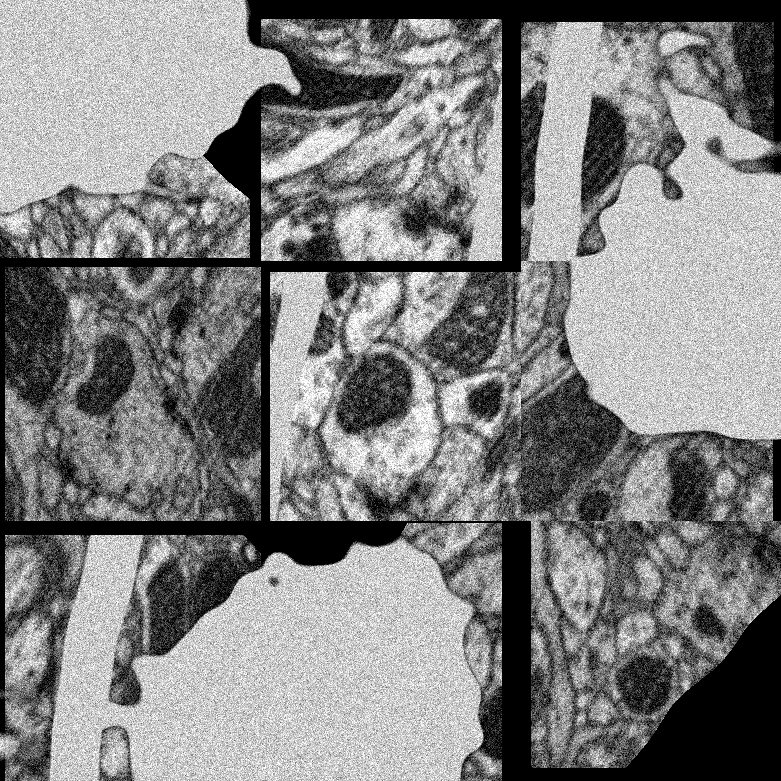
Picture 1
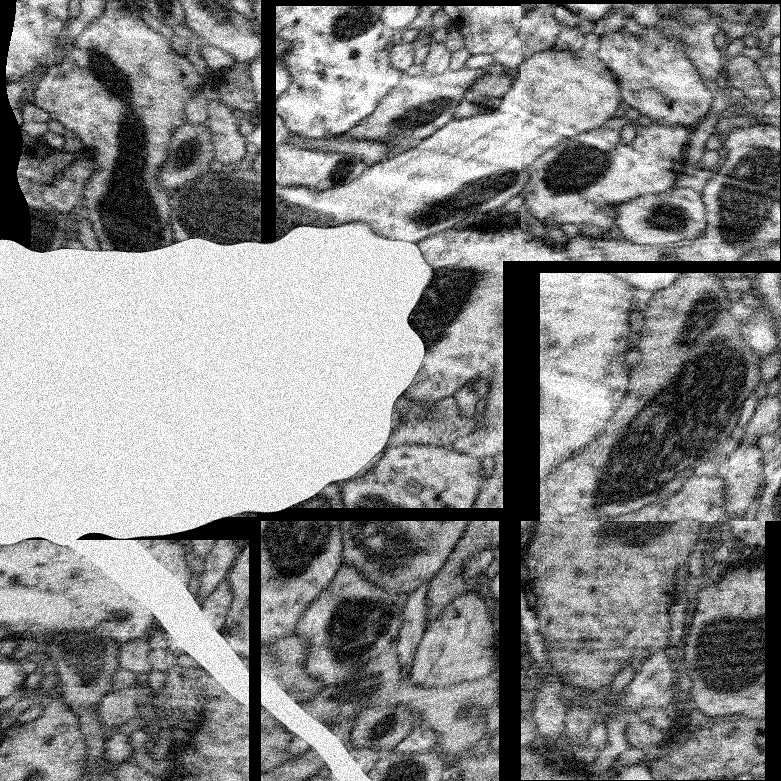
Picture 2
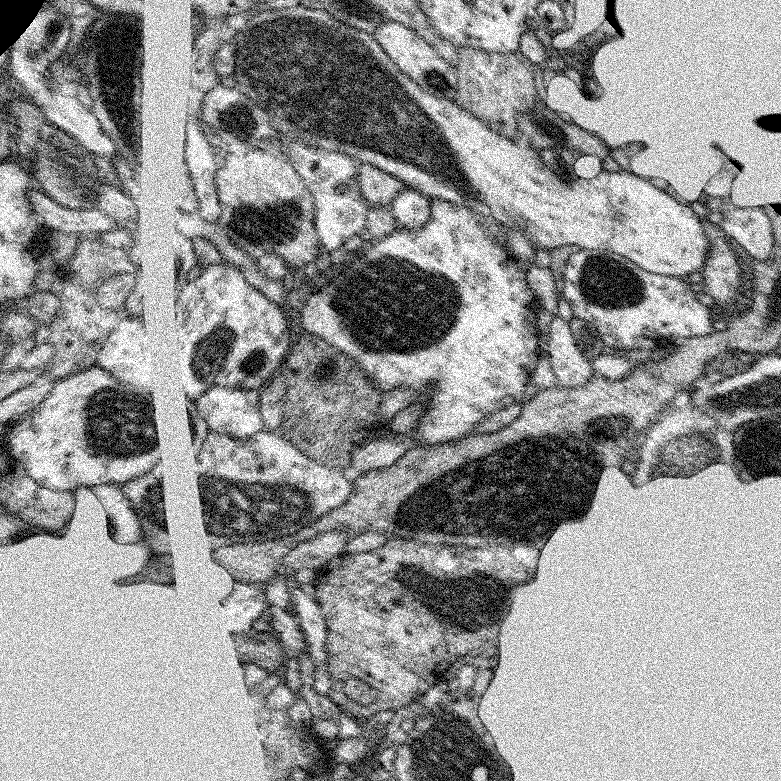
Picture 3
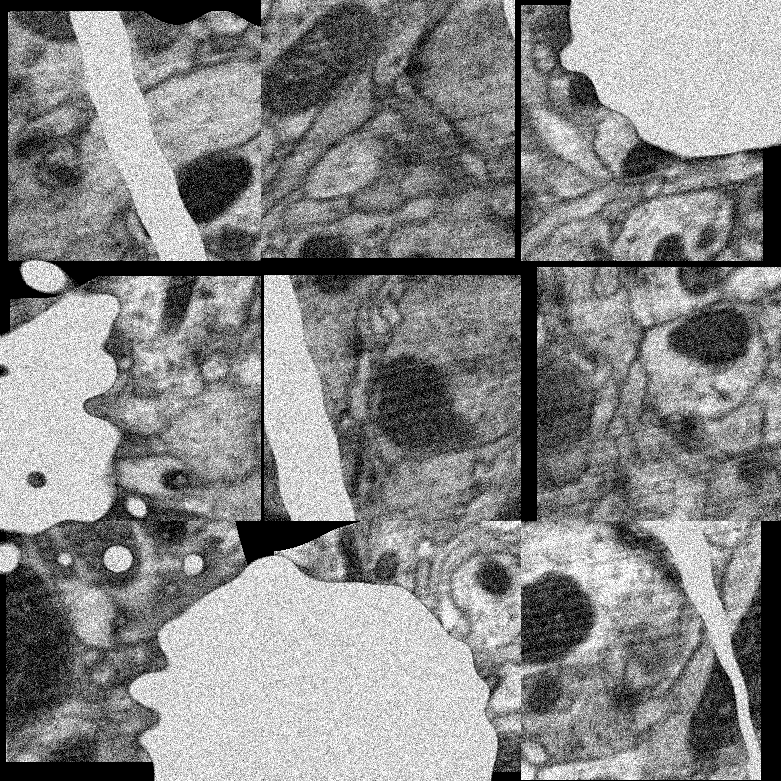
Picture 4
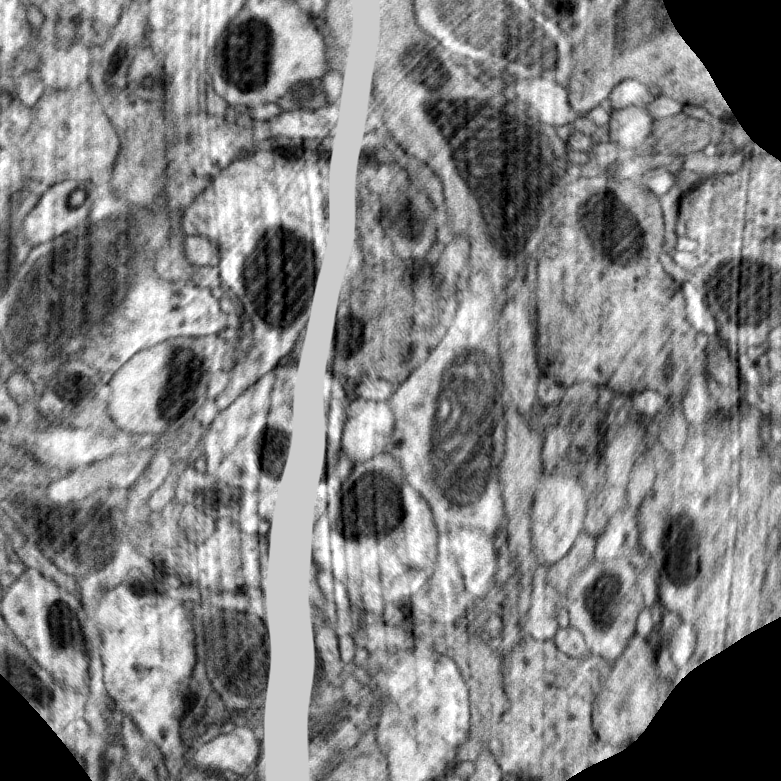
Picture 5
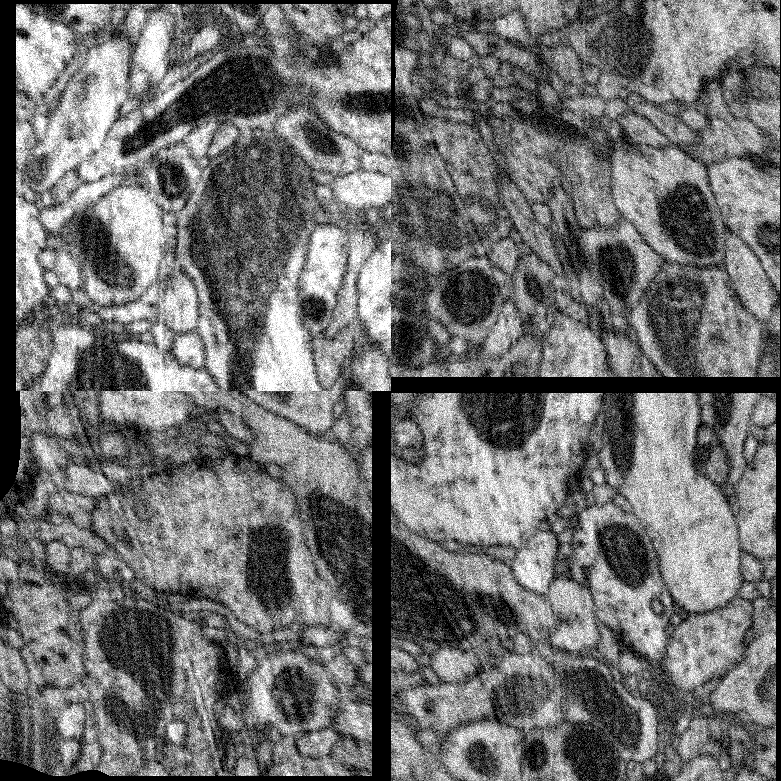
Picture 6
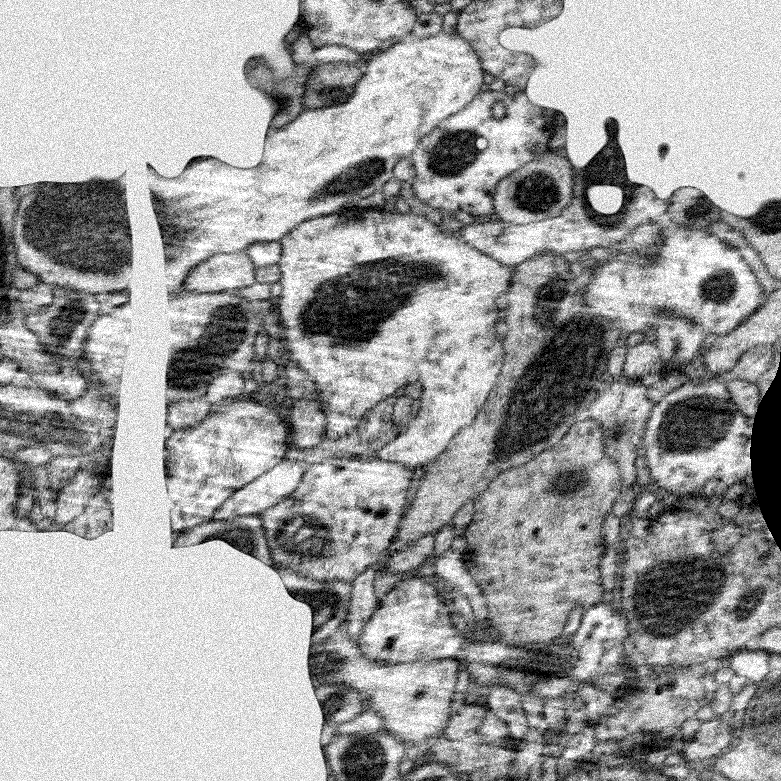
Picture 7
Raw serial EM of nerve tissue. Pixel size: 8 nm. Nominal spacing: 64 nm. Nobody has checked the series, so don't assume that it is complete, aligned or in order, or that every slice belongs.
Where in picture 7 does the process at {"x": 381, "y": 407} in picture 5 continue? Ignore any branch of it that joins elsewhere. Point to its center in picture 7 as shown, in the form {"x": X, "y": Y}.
{"x": 280, "y": 483}

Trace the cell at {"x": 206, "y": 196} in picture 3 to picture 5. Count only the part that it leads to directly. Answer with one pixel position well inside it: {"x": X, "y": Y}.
{"x": 67, "y": 449}

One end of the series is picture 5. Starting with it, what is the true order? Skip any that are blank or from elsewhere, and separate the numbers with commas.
5, 4, 3, 1, 6, 2, 7

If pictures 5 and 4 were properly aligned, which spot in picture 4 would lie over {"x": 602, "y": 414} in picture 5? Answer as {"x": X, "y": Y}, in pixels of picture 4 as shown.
{"x": 432, "y": 138}

